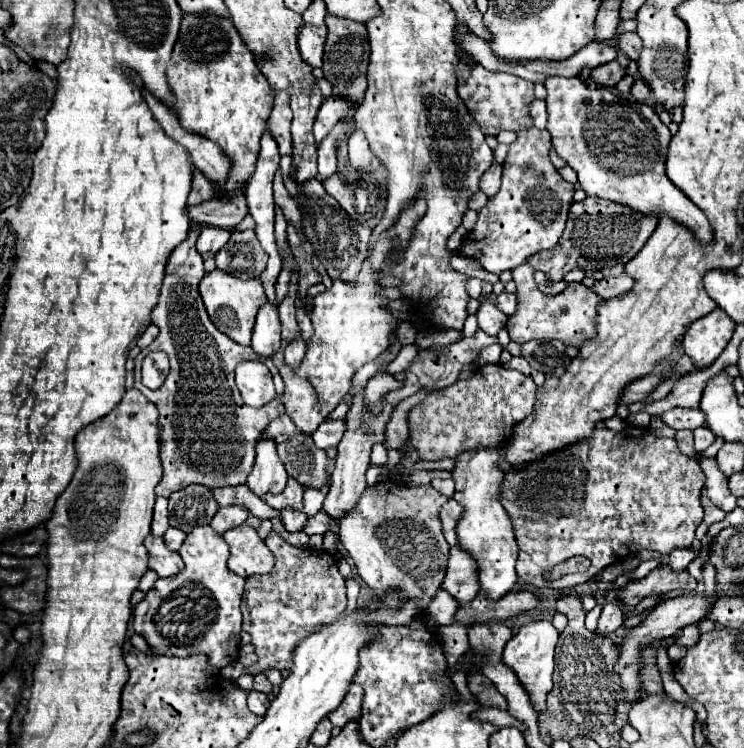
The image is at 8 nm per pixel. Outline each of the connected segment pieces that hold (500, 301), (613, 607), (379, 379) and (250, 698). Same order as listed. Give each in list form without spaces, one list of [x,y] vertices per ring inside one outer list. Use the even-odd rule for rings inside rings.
[[[501,292],[497,298],[495,298],[495,306],[505,312],[507,316],[515,312],[515,302],[517,302],[517,296],[515,294],[507,294],[507,292]]]
[[[607,602],[603,606],[601,618],[599,618],[599,626],[597,632],[599,634],[611,634],[613,630],[617,630],[623,624],[623,610],[617,602]]]
[[[377,374],[375,378],[371,378],[367,382],[367,388],[365,388],[365,400],[369,404],[369,408],[373,412],[379,412],[379,404],[381,404],[381,398],[395,390],[395,388],[401,388],[403,384],[399,380],[395,380],[391,374]]]
[[[251,690],[251,692],[247,694],[247,704],[249,704],[249,710],[251,710],[253,714],[263,716],[263,714],[267,712],[267,708],[269,708],[269,696],[263,694],[263,692]]]

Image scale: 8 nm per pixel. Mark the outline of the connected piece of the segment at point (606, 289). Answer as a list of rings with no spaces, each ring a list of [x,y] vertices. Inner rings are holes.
[[[621,274],[621,276],[613,276],[613,278],[603,278],[603,280],[595,282],[591,288],[595,292],[599,292],[599,296],[603,296],[603,300],[609,300],[609,298],[629,292],[633,286],[635,286],[635,280],[629,274]]]

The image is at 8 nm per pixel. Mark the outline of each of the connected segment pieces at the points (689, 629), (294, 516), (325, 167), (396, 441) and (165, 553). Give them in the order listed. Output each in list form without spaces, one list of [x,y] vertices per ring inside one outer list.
[[[691,624],[691,626],[685,626],[685,628],[681,630],[681,634],[675,638],[675,644],[689,648],[689,646],[695,646],[697,638],[699,638],[699,630],[697,630],[695,624]]]
[[[281,510],[281,522],[289,532],[297,532],[297,530],[303,530],[307,522],[307,514],[299,510]]]
[[[341,122],[331,130],[331,134],[319,146],[319,176],[321,180],[331,178],[337,172],[337,142],[345,138],[347,126]]]
[[[423,388],[419,390],[417,394],[409,396],[407,400],[403,400],[391,414],[391,420],[387,424],[387,442],[385,446],[387,448],[403,448],[405,442],[409,442],[409,422],[407,422],[407,416],[409,416],[409,410],[417,404],[423,402],[423,398],[427,398],[431,394],[431,390]]]
[[[147,536],[145,542],[143,542],[149,550],[149,568],[155,570],[159,574],[159,578],[167,578],[171,574],[177,574],[183,570],[183,558],[169,550],[163,542],[163,538],[157,538],[157,536]]]

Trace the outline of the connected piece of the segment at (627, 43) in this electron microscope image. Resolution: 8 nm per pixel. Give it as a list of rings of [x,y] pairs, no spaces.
[[[623,32],[617,36],[617,48],[627,54],[631,60],[637,60],[641,50],[641,38],[635,32]]]

